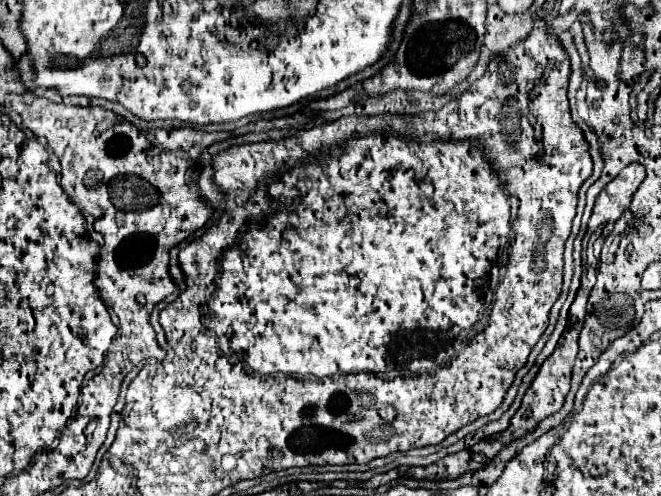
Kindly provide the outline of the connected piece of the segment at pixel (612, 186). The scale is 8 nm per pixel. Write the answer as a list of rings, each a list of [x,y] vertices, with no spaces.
[[[631,163],[597,197],[593,211],[627,211],[633,193],[645,179],[645,167]]]

